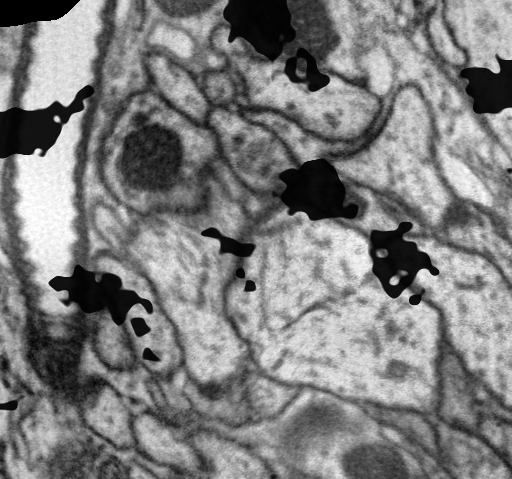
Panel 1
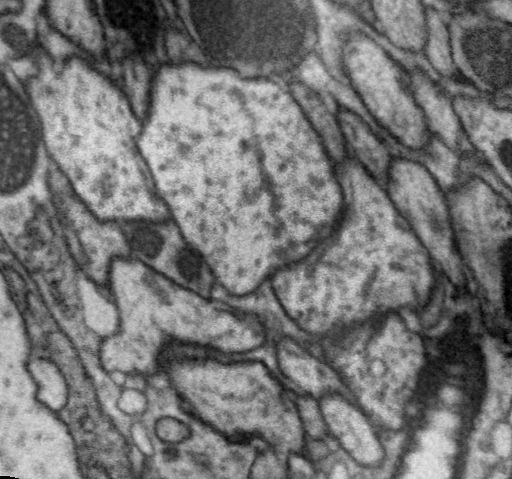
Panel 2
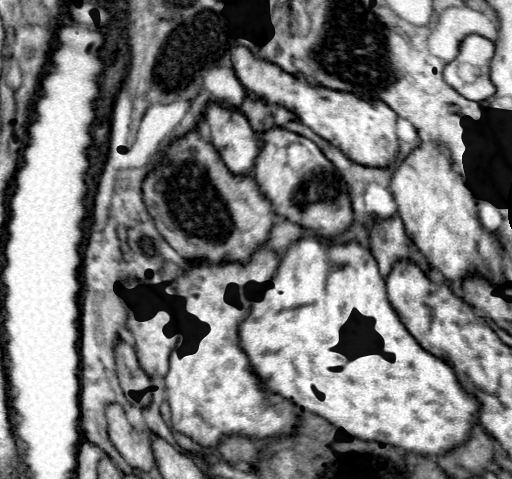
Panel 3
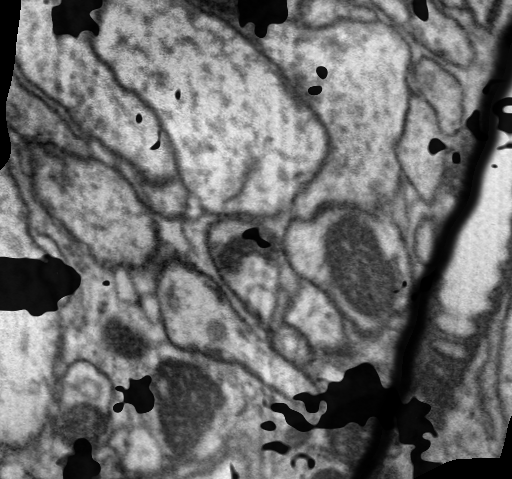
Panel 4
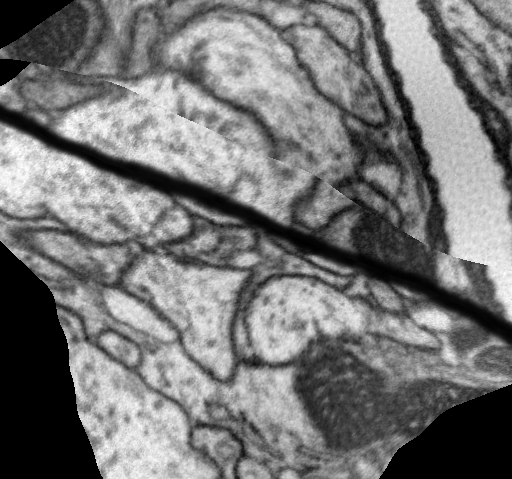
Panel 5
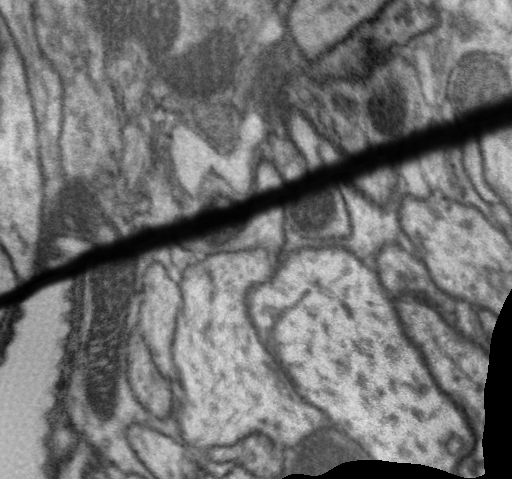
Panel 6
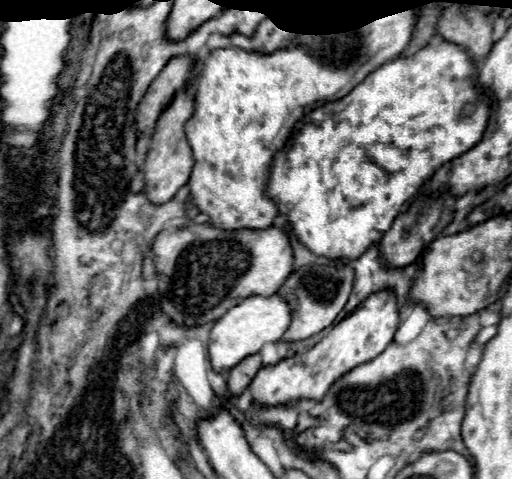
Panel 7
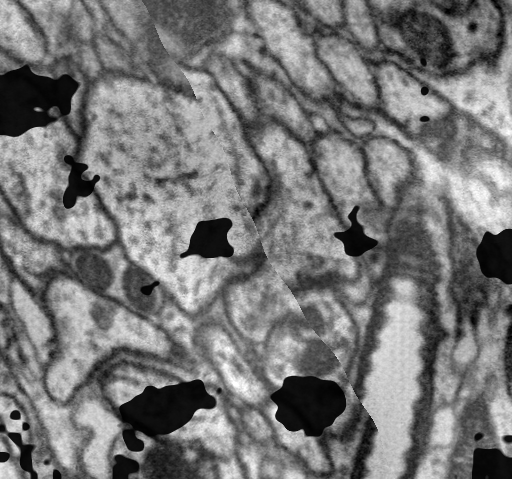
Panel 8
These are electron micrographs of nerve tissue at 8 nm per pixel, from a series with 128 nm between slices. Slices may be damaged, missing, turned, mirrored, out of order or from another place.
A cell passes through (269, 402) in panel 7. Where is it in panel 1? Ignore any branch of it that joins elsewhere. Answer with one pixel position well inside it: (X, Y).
(323, 102)

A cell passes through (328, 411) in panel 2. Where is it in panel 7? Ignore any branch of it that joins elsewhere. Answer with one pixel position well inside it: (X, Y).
(244, 332)

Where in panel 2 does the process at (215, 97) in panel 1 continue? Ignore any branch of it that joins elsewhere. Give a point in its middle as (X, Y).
(313, 422)

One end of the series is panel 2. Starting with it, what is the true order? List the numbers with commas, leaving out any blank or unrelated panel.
2, 8, 1, 5, 3, 4, 6, 7

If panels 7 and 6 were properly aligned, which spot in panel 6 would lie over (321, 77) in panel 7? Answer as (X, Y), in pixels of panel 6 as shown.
(319, 441)

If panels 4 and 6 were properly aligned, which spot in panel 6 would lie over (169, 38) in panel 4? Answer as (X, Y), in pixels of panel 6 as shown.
(383, 411)

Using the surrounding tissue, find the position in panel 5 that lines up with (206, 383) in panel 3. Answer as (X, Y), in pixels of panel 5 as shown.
(223, 42)

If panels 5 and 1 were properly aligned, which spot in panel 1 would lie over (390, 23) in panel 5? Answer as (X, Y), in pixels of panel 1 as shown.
(74, 344)

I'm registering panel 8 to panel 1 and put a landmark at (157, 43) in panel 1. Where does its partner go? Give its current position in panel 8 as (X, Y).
(303, 461)

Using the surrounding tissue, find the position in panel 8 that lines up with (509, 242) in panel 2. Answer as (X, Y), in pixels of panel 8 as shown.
(447, 233)

